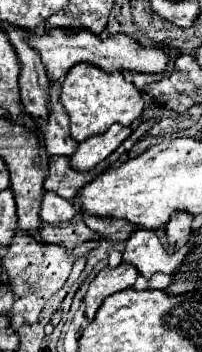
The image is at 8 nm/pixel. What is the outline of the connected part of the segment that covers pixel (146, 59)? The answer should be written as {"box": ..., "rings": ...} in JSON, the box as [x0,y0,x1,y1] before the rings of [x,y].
{"box":[30,29,166,81],"rings":[[[52,29],[50,33],[44,35],[30,35],[30,45],[40,53],[42,63],[48,71],[50,81],[62,81],[66,73],[76,65],[76,63],[92,63],[98,65],[104,71],[144,71],[144,73],[160,73],[166,69],[166,49],[164,47],[152,47],[152,45],[142,45],[132,41],[126,35],[108,35],[104,41],[100,37],[94,37],[90,31],[78,31],[78,33],[68,33],[64,29]]]}

